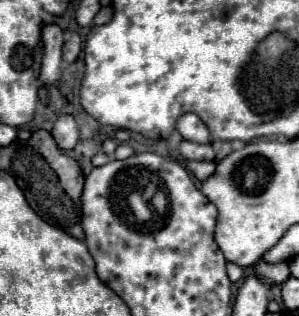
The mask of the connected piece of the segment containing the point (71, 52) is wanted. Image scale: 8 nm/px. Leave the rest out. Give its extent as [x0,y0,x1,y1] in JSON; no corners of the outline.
[62,33,82,63]

